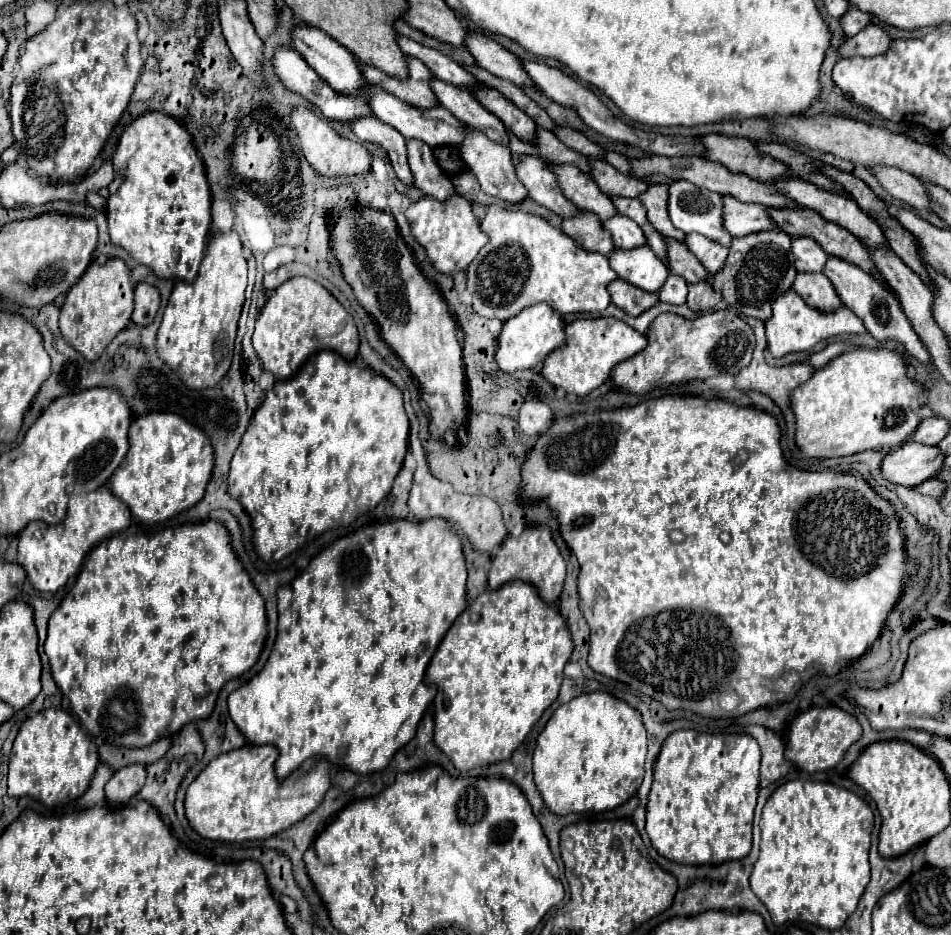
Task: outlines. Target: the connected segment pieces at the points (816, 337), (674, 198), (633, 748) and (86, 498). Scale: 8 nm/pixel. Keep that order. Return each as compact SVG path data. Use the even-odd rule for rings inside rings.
M788 290L784 296L778 296L772 304L772 318L766 320L766 338L768 338L768 350L774 358L780 358L788 352L806 352L812 350L818 342L824 338L834 338L840 334L864 334L866 326L864 322L846 306L834 310L832 314L818 312L810 308L794 290Z
M674 182L668 200L670 220L686 234L698 232L722 246L730 246L732 236L722 230L722 198L722 194L690 186L690 182Z
M588 692L558 706L534 748L534 784L554 814L602 812L632 798L644 778L646 728L636 708L608 692Z
M104 486L88 494L72 496L64 522L50 526L42 520L36 520L22 530L18 540L18 564L26 570L26 576L36 590L56 592L68 582L70 576L78 574L78 570L86 560L86 554L102 538L126 530L130 522L132 522L132 514L128 506Z

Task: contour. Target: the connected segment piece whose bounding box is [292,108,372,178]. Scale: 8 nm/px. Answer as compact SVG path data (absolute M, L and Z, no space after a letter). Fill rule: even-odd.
M294 108L292 124L298 132L298 138L302 144L302 154L306 156L306 160L318 174L332 178L332 176L366 176L370 172L372 154L364 148L364 144L340 136L326 120L316 116L312 110Z

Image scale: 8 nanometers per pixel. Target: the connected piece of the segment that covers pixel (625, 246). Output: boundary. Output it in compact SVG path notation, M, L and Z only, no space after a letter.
M622 214L604 220L604 226L606 226L606 230L610 230L614 244L622 250L630 250L630 248L638 248L638 246L646 244L642 228L634 220L630 220Z

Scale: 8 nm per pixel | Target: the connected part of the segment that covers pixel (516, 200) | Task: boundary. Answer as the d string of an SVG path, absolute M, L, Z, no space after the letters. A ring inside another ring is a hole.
M468 130L466 140L460 144L460 154L462 154L464 162L468 164L468 168L476 174L476 178L486 194L490 194L498 200L510 202L512 206L516 206L528 198L526 188L522 186L522 182L518 182L518 178L514 174L514 164L510 158L510 150L506 146L490 142L480 130Z

